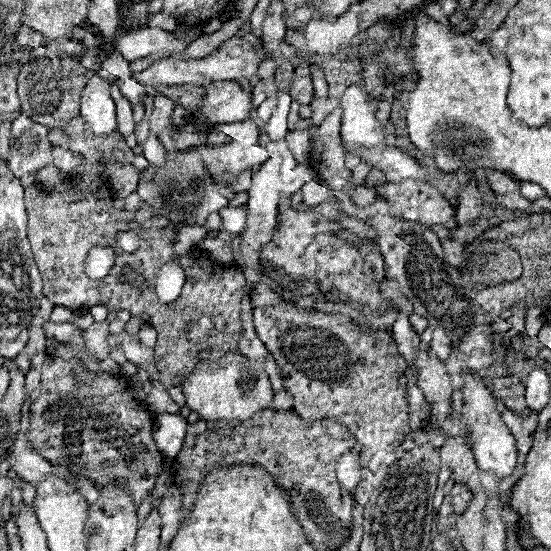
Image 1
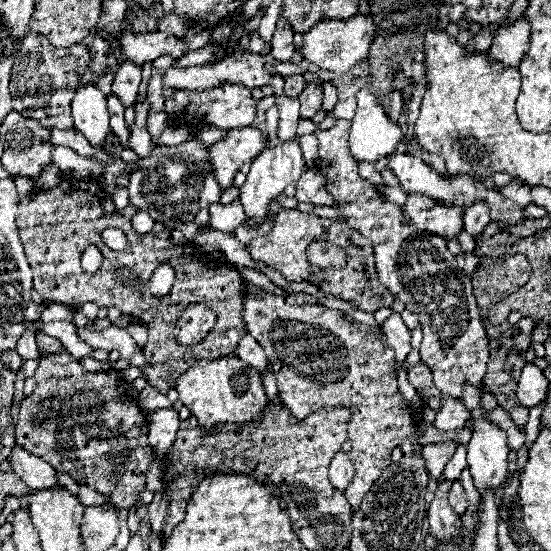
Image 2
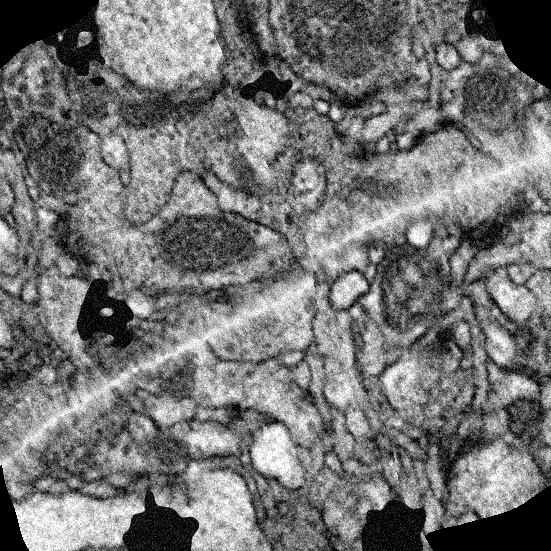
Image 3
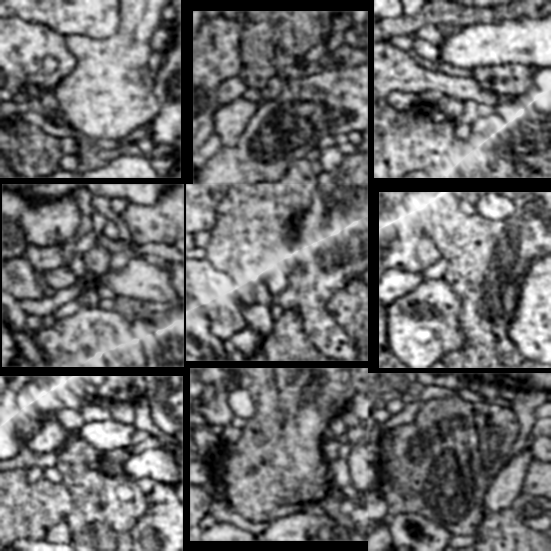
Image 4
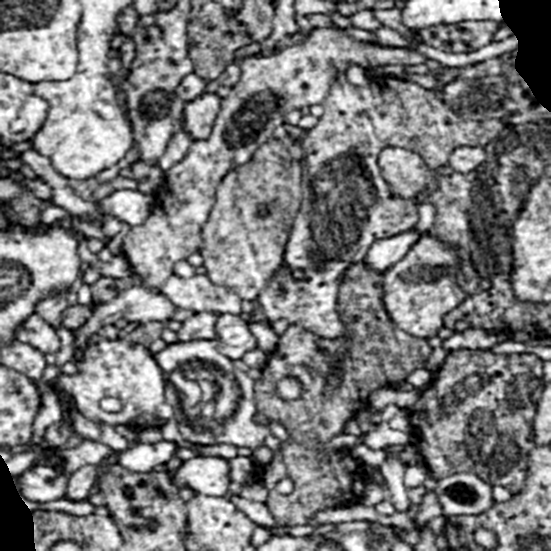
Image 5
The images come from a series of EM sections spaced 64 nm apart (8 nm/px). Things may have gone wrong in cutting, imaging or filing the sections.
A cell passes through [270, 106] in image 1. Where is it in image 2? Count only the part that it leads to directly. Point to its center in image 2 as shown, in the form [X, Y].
[273, 115]

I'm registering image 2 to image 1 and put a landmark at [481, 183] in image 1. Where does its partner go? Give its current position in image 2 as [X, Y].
[490, 188]

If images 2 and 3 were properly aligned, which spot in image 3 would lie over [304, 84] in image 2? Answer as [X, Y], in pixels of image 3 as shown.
[362, 460]

